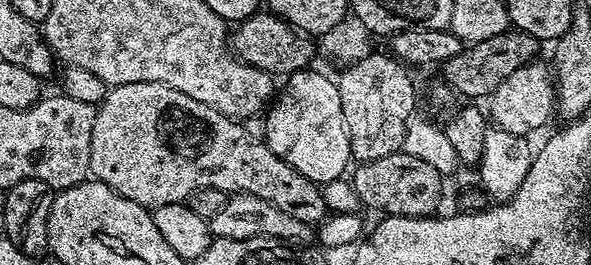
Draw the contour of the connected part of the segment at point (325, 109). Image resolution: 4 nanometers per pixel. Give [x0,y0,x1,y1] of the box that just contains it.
[264,70,350,174]

